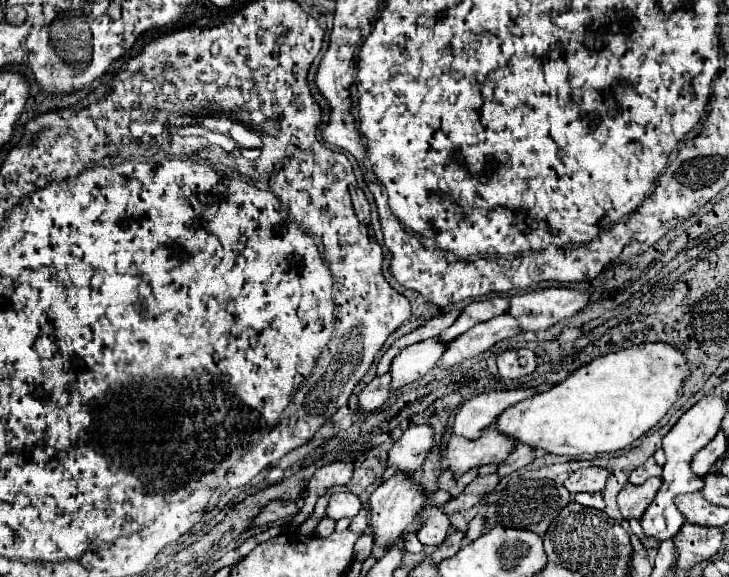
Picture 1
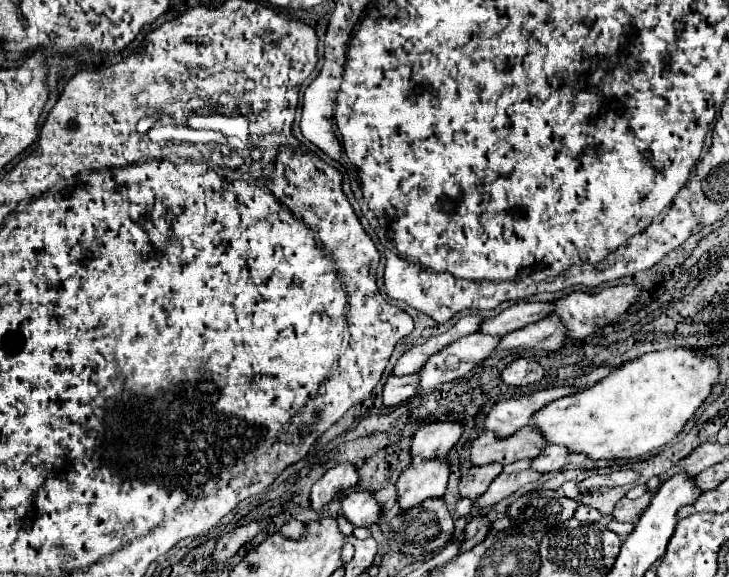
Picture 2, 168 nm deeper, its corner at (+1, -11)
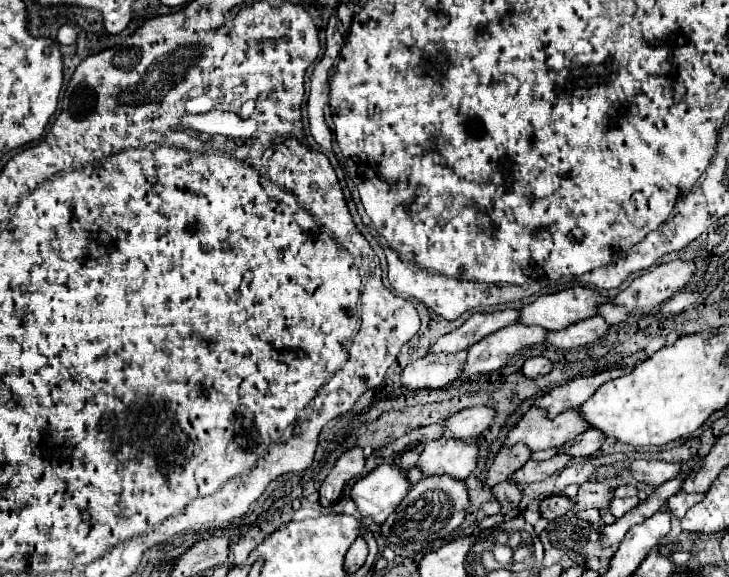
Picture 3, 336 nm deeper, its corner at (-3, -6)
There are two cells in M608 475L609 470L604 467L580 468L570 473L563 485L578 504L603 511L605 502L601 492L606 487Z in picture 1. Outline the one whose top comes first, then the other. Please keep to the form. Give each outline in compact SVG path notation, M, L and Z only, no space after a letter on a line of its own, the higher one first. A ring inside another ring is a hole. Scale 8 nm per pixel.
M604 467L580 468L568 475L563 482L570 495L578 493L601 493L606 487L609 470Z
M578 493L571 495L571 499L582 506L589 506L595 510L605 510L605 502L602 493Z

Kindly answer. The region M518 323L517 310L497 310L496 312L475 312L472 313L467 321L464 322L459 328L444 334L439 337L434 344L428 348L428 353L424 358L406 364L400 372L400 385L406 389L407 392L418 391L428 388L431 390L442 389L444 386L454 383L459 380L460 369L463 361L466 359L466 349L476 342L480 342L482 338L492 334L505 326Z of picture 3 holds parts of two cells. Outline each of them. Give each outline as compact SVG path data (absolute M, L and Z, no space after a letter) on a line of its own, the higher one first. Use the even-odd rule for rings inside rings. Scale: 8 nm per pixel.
M497 310L496 312L475 312L459 328L439 337L428 348L429 354L454 354L466 351L469 346L505 326L518 323L517 310Z
M466 351L454 354L429 354L406 364L400 372L400 385L407 392L428 388L442 389L459 380Z

